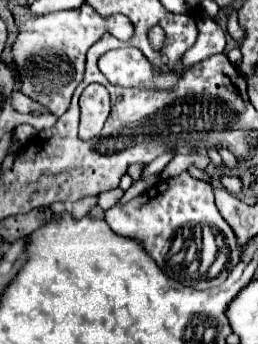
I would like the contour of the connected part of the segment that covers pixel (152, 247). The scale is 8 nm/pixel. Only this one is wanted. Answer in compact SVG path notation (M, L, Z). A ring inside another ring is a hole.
M188 172L178 174L176 178L168 178L168 182L158 182L152 188L152 192L144 192L144 194L132 198L126 204L118 202L114 208L110 208L106 212L106 222L116 234L134 236L138 242L142 242L146 252L156 260L156 264L168 276L172 272L172 276L176 280L180 280L180 282L184 282L188 286L194 286L194 288L212 288L212 286L224 282L226 274L240 262L242 248L238 246L232 228L228 228L228 224L220 216L220 212L218 212L218 208L214 204L214 192L212 192L210 184L194 180ZM192 224L208 224L210 228L216 228L218 232L224 234L226 246L230 248L230 260L228 260L226 268L214 280L210 280L210 278L192 280L192 276L186 272L186 250L182 246L182 240L186 240L184 232L190 234L190 230L184 230L184 228L190 228Z

